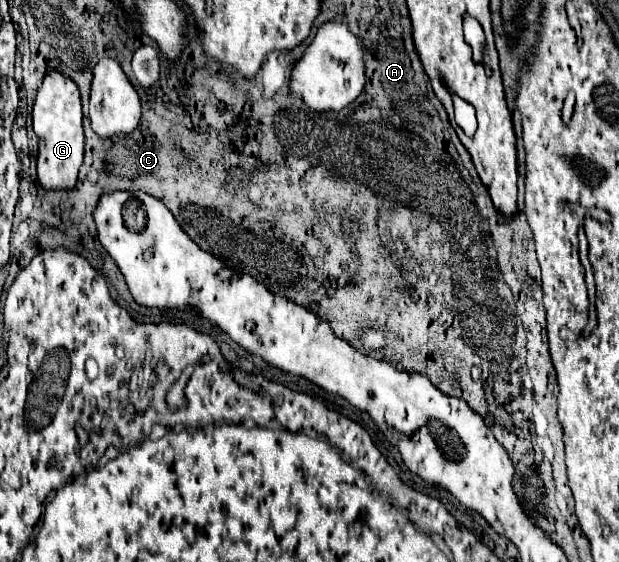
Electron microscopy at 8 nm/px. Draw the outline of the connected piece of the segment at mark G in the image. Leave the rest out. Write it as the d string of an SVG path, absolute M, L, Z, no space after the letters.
M47 71L33 105L33 129L37 135L37 175L45 189L71 191L83 165L83 111L77 85L57 71Z

